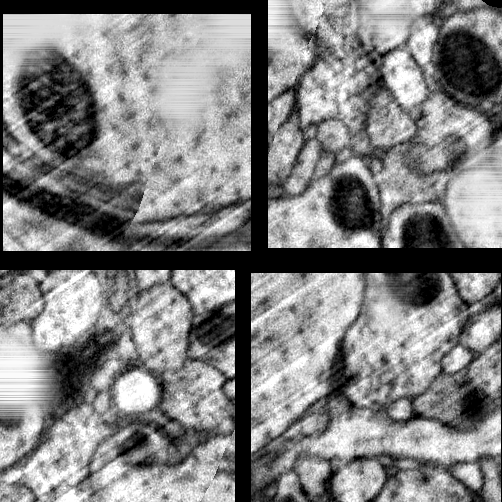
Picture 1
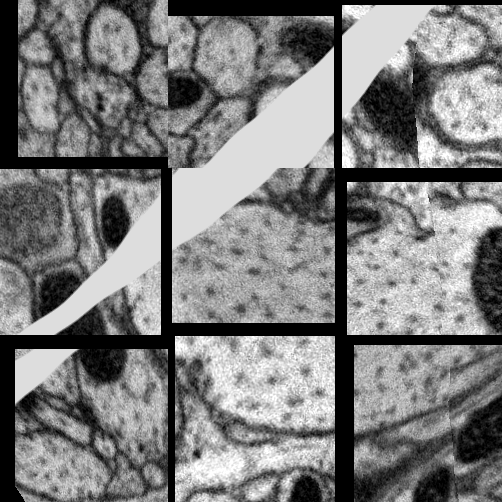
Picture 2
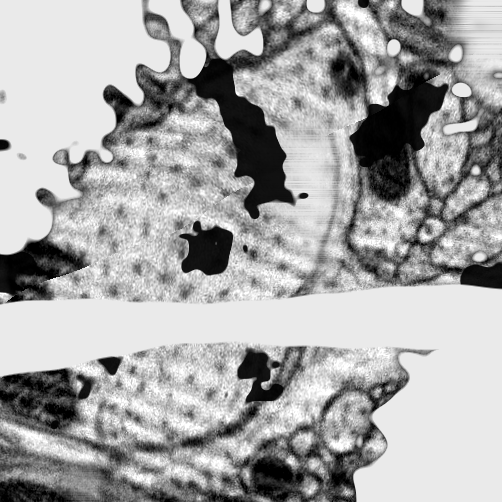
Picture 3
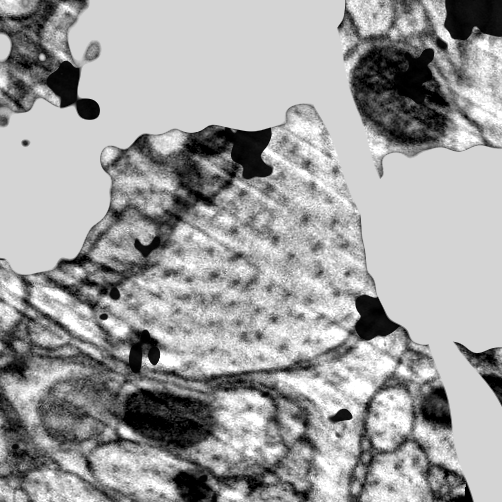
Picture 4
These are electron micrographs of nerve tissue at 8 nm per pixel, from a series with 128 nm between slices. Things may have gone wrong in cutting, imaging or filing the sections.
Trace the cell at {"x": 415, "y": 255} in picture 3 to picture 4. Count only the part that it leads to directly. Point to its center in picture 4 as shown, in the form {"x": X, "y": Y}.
{"x": 295, "y": 469}

